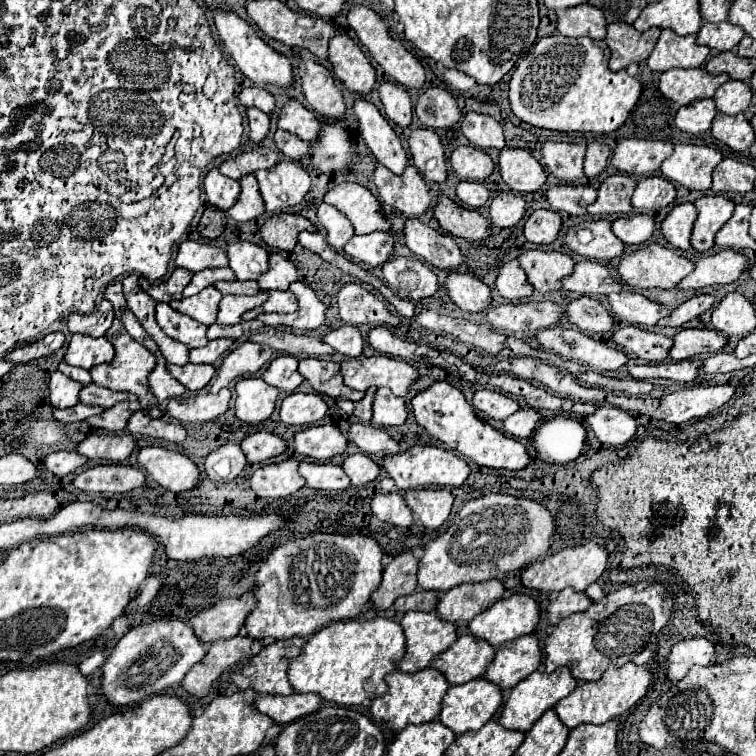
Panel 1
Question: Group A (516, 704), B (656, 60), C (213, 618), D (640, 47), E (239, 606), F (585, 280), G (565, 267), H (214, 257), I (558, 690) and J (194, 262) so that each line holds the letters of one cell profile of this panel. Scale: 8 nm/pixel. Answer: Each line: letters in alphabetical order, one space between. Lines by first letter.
A I
B
C E
D
F
G
H J

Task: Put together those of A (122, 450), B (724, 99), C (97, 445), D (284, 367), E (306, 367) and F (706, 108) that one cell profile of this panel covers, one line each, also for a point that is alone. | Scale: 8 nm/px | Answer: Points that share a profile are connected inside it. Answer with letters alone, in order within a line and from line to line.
A C
B
D
E
F

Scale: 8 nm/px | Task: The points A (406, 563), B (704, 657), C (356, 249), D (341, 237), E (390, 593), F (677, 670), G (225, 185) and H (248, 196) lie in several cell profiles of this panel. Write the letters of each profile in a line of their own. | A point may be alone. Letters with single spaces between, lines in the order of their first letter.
A E
B F
C
D
G
H

